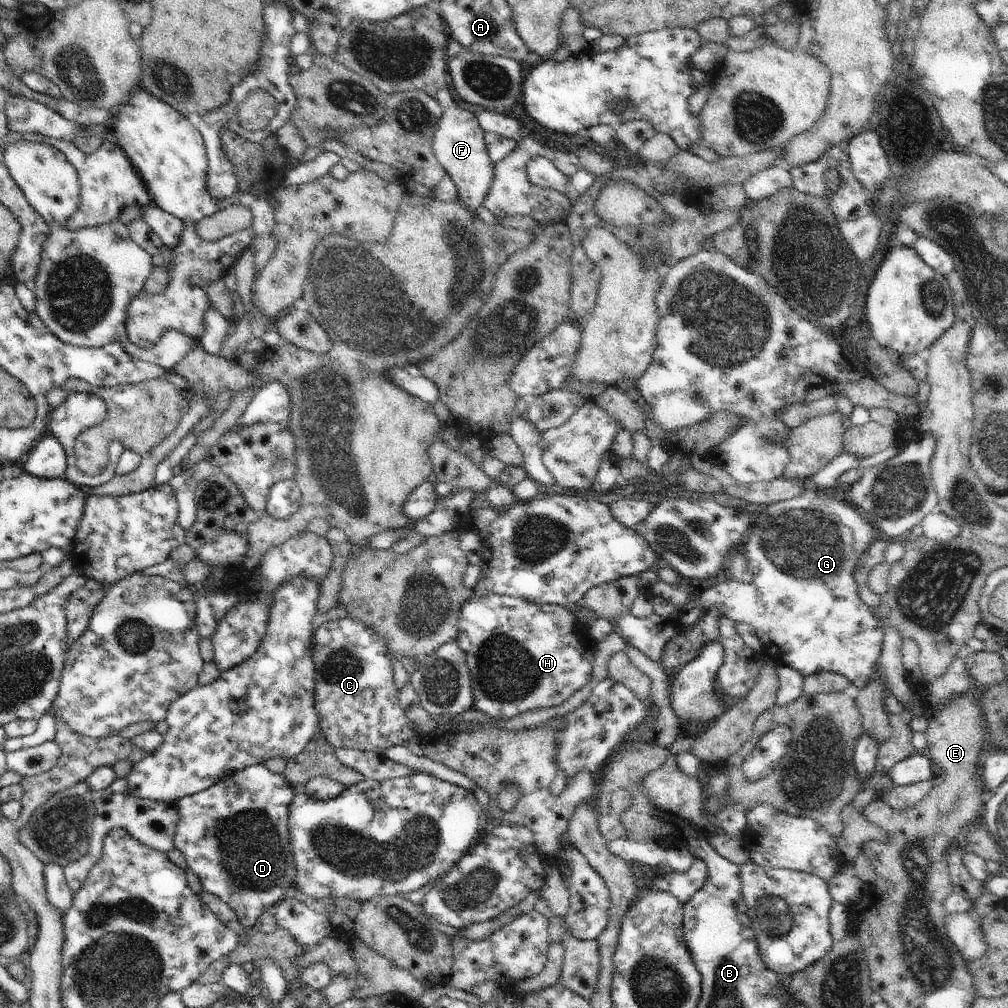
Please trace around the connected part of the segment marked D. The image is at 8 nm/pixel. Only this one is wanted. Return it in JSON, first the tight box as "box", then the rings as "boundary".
{"box":[174,763,297,928],"boundary":[[[263,763],[234,772],[207,790],[174,804],[180,816],[174,836],[176,850],[184,854],[188,868],[198,876],[204,891],[226,903],[244,928],[253,928],[263,912],[290,894],[297,871],[290,843],[288,810],[297,793],[282,773],[271,772]]]}

